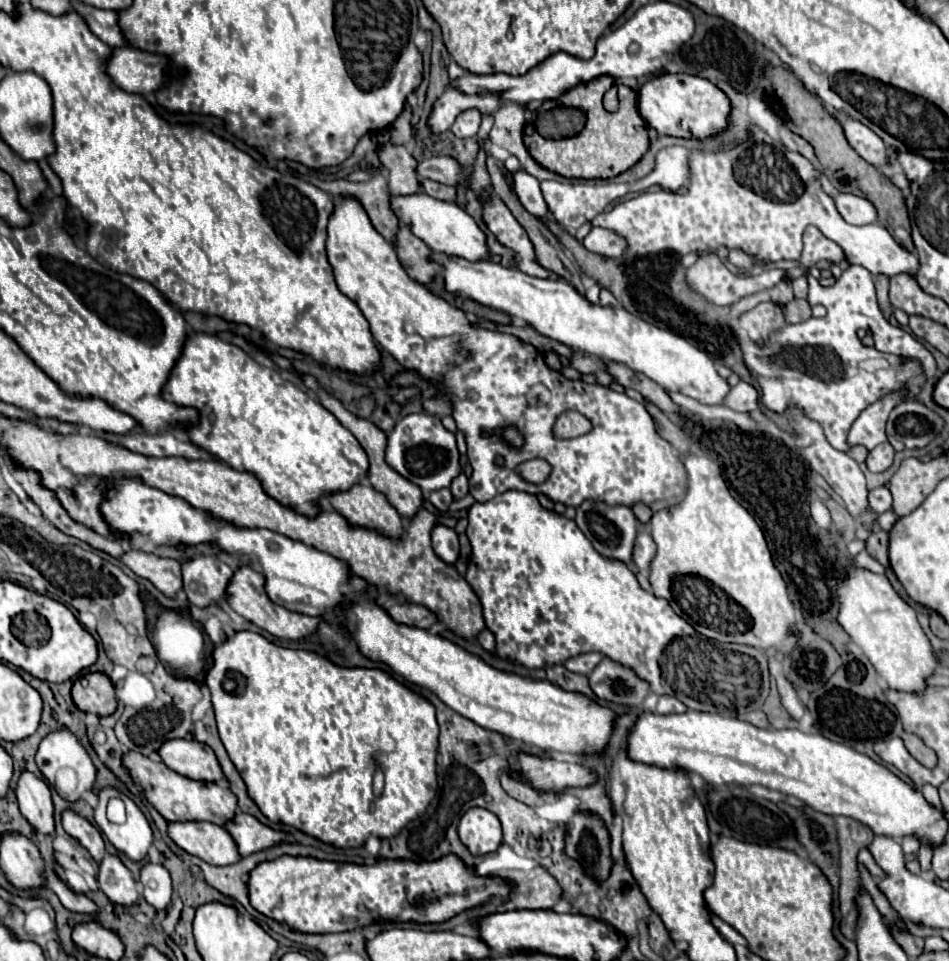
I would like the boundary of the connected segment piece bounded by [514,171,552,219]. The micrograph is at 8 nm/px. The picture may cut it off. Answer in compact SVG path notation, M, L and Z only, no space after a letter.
M526 171L514 173L514 189L528 213L536 215L536 219L552 219L552 213L548 211L548 205L540 193L540 183L536 177L528 175Z

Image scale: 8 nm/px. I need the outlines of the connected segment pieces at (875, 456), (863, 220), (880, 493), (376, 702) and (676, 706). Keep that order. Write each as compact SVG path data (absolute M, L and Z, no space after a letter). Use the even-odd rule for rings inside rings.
M884 441L870 451L866 465L872 473L880 473L880 471L886 471L892 465L892 459L894 459L894 447L888 441Z
M838 193L836 199L838 213L852 225L866 225L866 223L878 223L878 215L874 205L858 195L852 193Z
M878 487L878 489L872 489L870 495L868 495L868 501L870 501L870 507L878 513L884 513L888 509L892 509L892 495L886 487Z
M240 631L232 637L228 637L220 647L214 649L212 653L212 667L208 669L206 675L206 685L212 693L212 703L216 711L216 723L218 723L218 733L220 739L236 765L238 773L242 775L250 799L260 807L260 811L272 821L272 823L284 823L300 829L302 833L324 841L328 845L334 845L338 849L350 849L350 847L362 847L370 835L378 839L390 839L396 837L410 821L418 819L424 815L428 809L428 803L436 797L436 787L438 787L438 777L436 777L436 755L438 755L438 723L434 715L434 707L420 695L412 693L404 685L400 685L396 679L392 679L388 673L380 669L346 669L332 665L328 659L308 653L308 651L298 651L298 649L284 649L278 647L270 641L266 641L262 635L252 633L252 631ZM226 677L234 677L238 681L238 687L234 693L226 693L222 689L222 681ZM374 767L380 769L386 777L384 785L384 795L376 799L372 795L372 775Z
M662 695L658 705L656 705L656 711L662 713L662 715L668 715L668 713L684 713L686 711L686 705L682 701L678 701L676 697L672 695Z

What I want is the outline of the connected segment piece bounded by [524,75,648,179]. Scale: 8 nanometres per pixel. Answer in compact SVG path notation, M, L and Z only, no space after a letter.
M612 77L592 79L588 83L578 83L572 91L566 91L566 105L576 109L584 107L586 123L580 133L564 139L544 139L540 135L524 135L524 145L528 153L534 157L538 165L544 169L558 173L562 177L576 179L612 179L618 173L630 169L648 149L648 133L646 121L640 117L636 109L636 91L630 87L618 87L618 111L610 113L604 109L604 93L612 85Z

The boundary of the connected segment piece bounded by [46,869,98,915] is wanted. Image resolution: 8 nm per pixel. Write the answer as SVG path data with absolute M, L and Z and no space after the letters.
M46 869L46 879L48 879L48 887L60 897L62 905L72 911L72 913L82 913L82 915L96 915L98 907L94 901L90 901L86 895L78 895L74 891L70 891L66 887L64 881L60 881L50 869Z

